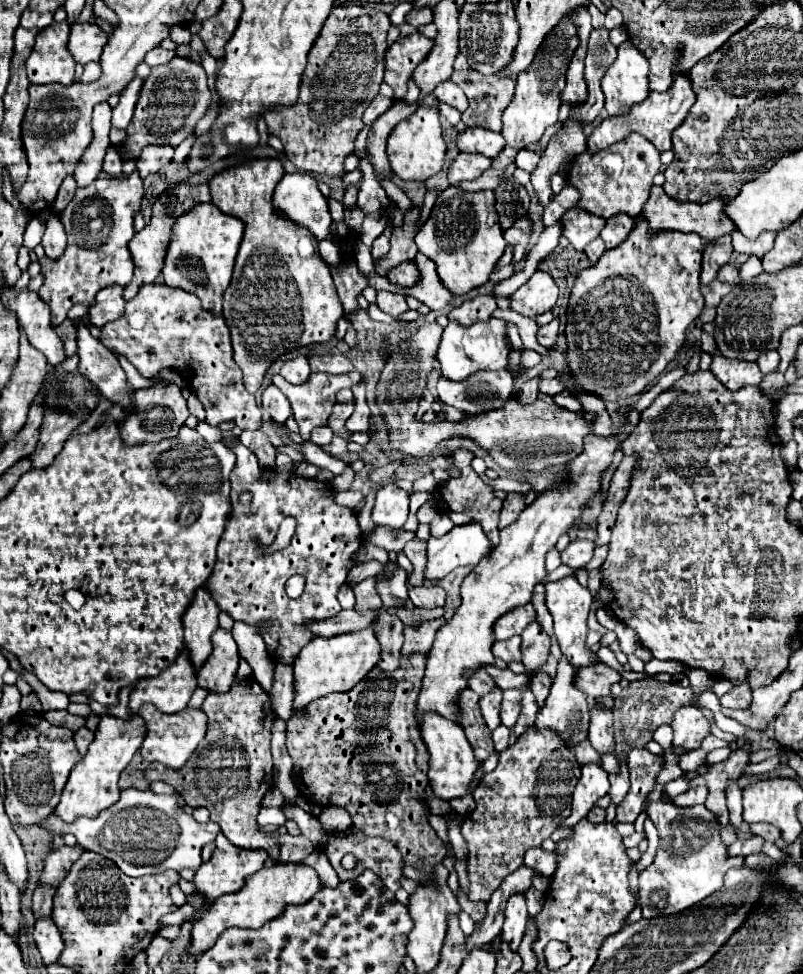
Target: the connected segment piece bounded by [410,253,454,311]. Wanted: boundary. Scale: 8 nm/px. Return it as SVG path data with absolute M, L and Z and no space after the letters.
M418 253L416 255L416 265L420 269L420 283L410 289L410 295L416 297L418 301L422 301L424 305L428 305L432 311L440 311L444 305L448 305L454 295L442 285L438 273L436 273L436 265L432 261L428 261L426 255Z

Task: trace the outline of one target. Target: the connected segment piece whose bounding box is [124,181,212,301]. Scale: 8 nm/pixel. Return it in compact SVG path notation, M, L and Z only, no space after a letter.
M184 181L184 183L180 183L180 185L184 185L186 195L162 193L160 197L156 197L154 203L152 203L152 219L150 219L150 223L148 223L140 233L136 233L136 235L132 237L132 241L128 243L128 249L130 249L130 253L132 253L132 259L134 259L136 269L134 269L134 279L124 287L124 299L126 299L126 301L132 299L132 297L138 293L140 285L144 285L144 283L154 283L156 277L162 273L164 257L166 257L166 247L168 247L168 243L170 243L170 237L172 237L174 219L176 219L184 209L188 209L188 207L192 207L192 205L196 205L196 203L210 203L210 199L212 199L210 193L208 193L208 185L206 185L206 183L202 183L202 185L188 185L188 183Z

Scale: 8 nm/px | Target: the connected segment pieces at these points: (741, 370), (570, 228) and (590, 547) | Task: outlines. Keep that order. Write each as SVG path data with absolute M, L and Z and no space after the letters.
M714 355L710 371L728 389L740 389L746 385L760 385L760 381L762 381L762 373L758 369L758 363L754 363L754 361L726 359L722 355Z
M572 207L562 217L562 235L572 243L576 251L584 251L584 247L600 235L604 223L604 219L594 217L592 213L582 213L582 209Z
M576 539L562 551L562 563L566 563L572 569L582 569L594 557L594 547L594 541Z

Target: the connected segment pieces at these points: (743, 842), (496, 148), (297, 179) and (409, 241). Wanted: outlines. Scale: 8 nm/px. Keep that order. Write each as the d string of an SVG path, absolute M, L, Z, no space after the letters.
M752 835L750 839L738 839L736 843L730 845L730 855L752 855L752 853L760 853L764 847L764 839L758 835Z
M468 127L458 135L458 149L466 153L480 153L486 157L496 157L504 149L504 137L490 129L472 129Z
M286 173L274 191L274 207L292 221L308 227L318 239L330 235L328 199L318 191L316 179L308 173Z
M412 209L410 213L406 213L406 225L400 229L398 237L392 237L390 243L390 253L382 259L376 261L376 271L380 275L386 275L386 269L390 269L390 265L398 265L398 261L406 261L406 259L414 259L416 255L416 245L414 245L414 235L416 235L416 225L414 221L420 217L418 209Z

